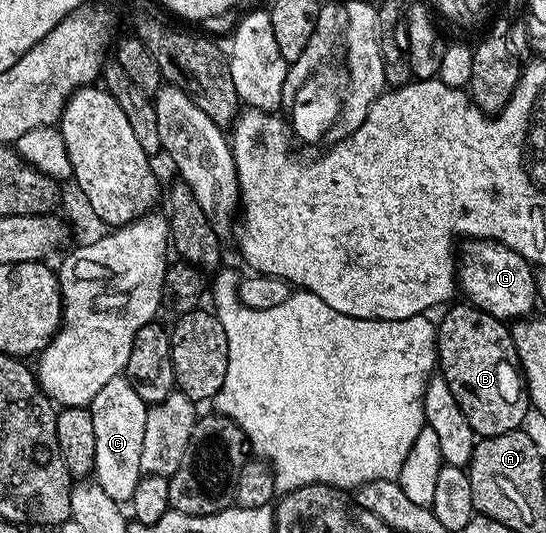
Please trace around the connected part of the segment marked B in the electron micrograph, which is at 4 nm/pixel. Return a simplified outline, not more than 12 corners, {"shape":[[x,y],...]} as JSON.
{"shape":[[456,306],[439,374],[477,436],[521,430],[530,400],[509,324]]}

